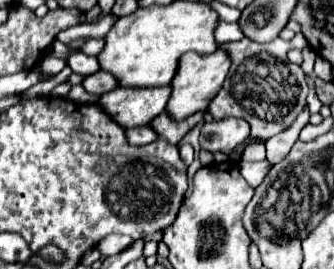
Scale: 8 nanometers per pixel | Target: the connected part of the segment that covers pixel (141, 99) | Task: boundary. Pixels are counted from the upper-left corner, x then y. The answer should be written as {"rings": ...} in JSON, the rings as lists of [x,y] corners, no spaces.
{"rings":[[[116,87],[100,97],[100,107],[104,113],[122,123],[124,129],[142,127],[160,115],[170,97],[170,87],[152,87],[152,89],[124,89]]]}

